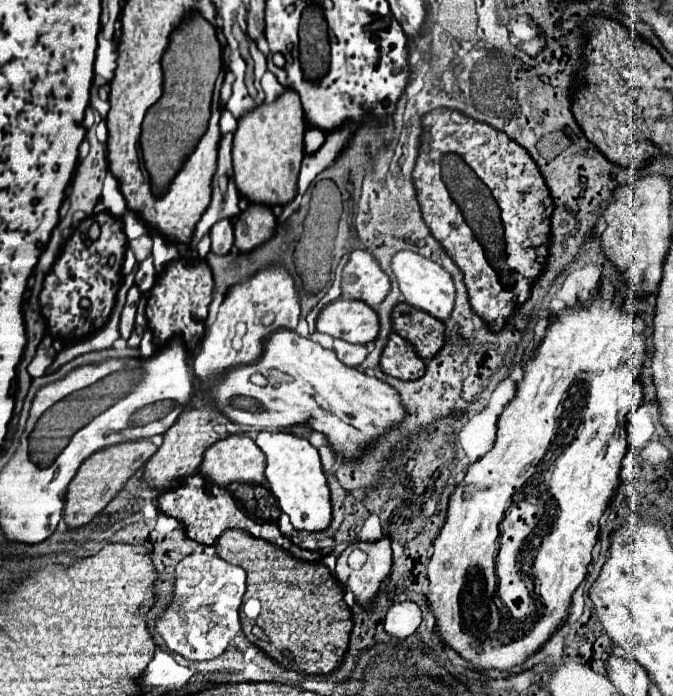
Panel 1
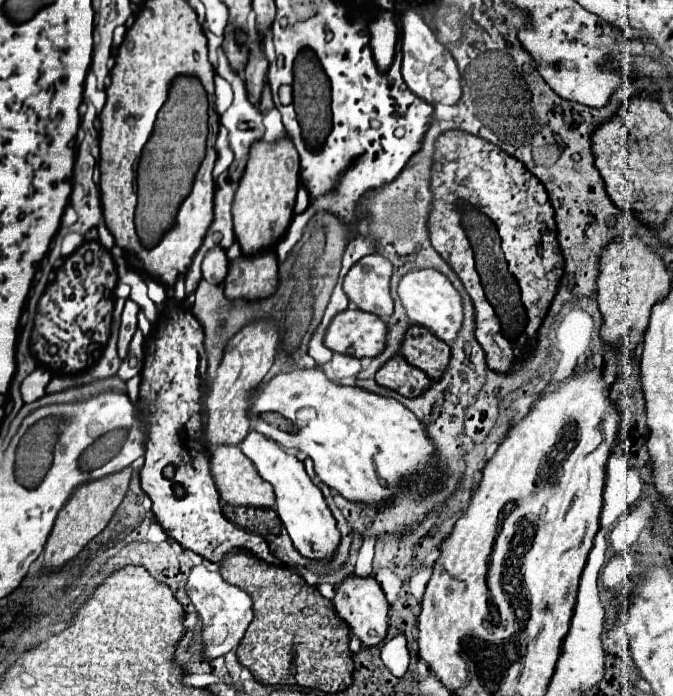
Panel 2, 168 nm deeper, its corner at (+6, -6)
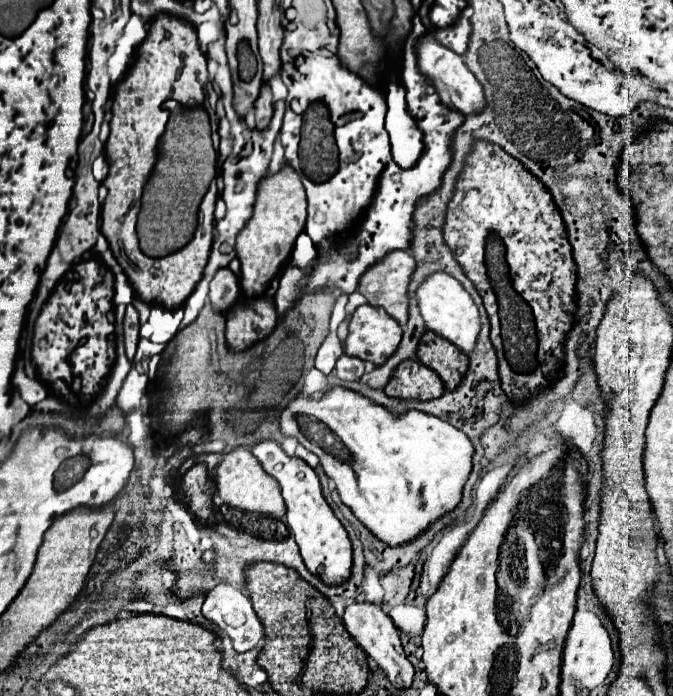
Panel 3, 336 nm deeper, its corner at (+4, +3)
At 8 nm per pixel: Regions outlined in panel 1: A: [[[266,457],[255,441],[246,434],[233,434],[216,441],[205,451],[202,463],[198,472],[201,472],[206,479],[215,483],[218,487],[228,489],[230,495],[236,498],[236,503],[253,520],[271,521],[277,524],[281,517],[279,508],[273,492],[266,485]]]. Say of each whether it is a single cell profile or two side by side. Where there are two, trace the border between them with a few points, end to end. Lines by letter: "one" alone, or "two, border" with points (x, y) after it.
A: two, border (265, 485), (231, 482), (226, 488)

